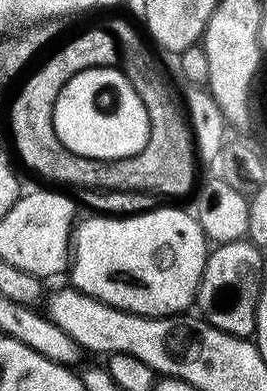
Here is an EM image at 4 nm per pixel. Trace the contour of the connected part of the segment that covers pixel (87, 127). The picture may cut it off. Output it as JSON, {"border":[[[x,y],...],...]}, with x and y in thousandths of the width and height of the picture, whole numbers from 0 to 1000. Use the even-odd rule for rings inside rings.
{"border":[[[393,171],[330,174],[281,189],[236,220],[195,302],[206,343],[221,343],[251,384],[382,414],[502,399],[536,384],[558,350],[551,281],[521,240],[449,171]]]}

